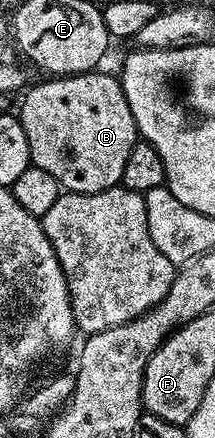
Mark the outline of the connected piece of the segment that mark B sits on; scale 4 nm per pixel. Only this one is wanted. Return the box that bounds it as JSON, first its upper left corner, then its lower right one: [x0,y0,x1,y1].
[20,69,140,193]

